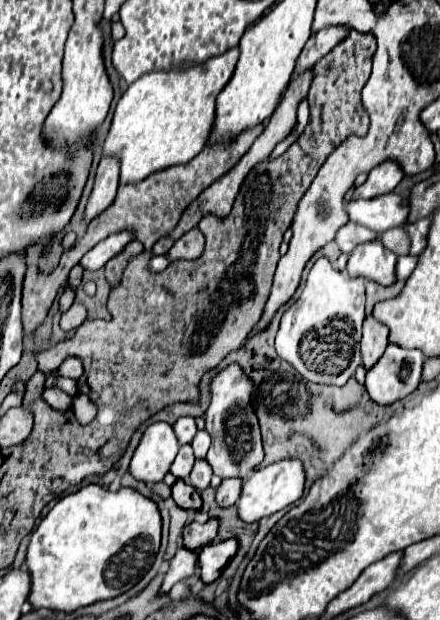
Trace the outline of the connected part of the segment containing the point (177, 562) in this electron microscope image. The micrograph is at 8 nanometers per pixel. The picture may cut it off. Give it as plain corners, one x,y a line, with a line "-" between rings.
178,549
176,555
170,559
170,567
168,573
164,575
158,595
168,595
178,581
194,575
196,569
198,569
198,553
188,553
188,549

